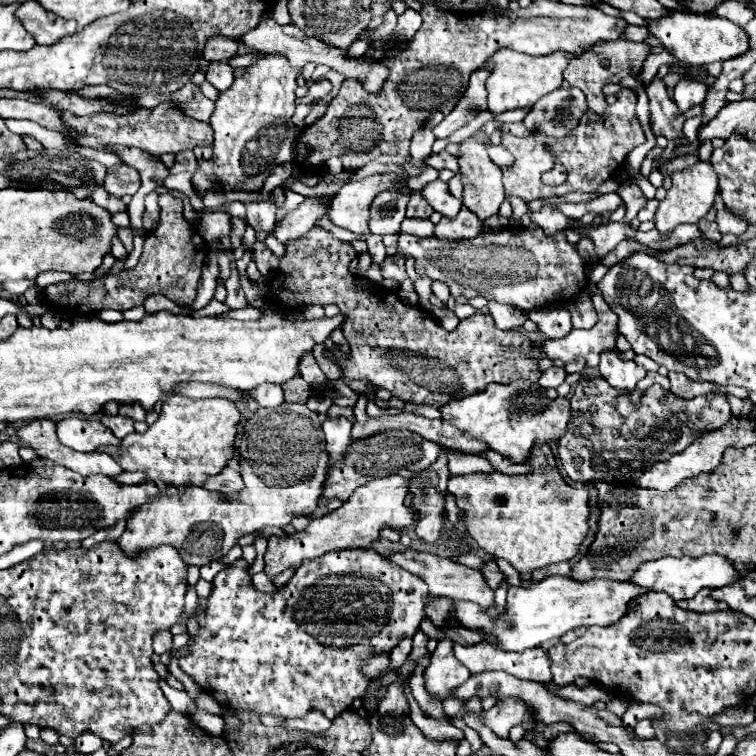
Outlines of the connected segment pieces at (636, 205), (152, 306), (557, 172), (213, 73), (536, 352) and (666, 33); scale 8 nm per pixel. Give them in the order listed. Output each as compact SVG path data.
M637 185L621 187L618 190L618 194L626 206L626 214L623 221L630 225L631 221L637 217L639 211L646 205L647 199Z
M152 295L152 297L148 297L144 301L144 309L146 309L146 313L156 313L156 311L170 311L170 313L182 313L182 315L188 313L188 309L178 307L174 301L166 299L164 295Z
M556 163L552 170L542 175L541 179L545 185L549 185L549 186L561 185L567 179L567 172L564 166L558 167Z
M210 63L206 69L206 81L210 81L218 91L224 91L234 81L234 69L228 63Z
M592 285L586 287L586 293L592 297L594 307L596 307L596 313L598 313L596 325L590 327L590 329L572 329L572 331L570 331L566 337L562 337L562 339L546 339L546 341L542 341L540 345L532 345L532 349L530 349L530 357L532 357L532 359L538 361L538 359L544 355L544 357L548 357L550 361L560 359L560 361L564 361L564 365L568 365L568 363L572 363L572 361L576 361L576 359L584 359L588 367L592 367L592 369L598 367L598 357L600 357L600 353L602 353L604 349L612 349L612 347L614 347L614 341L616 341L616 321L618 321L618 317L616 317L616 313L606 305L606 301L592 289Z
M668 11L656 21L648 21L648 33L656 37L674 59L690 65L708 65L714 61L732 59L748 49L746 33L728 19L722 17L700 17L680 11Z

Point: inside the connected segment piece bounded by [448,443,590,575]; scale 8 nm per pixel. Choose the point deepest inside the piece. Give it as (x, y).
(533, 520)

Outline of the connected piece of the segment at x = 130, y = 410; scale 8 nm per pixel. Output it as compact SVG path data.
M122 403L120 405L120 413L128 415L134 421L144 421L144 417L146 417L146 413L140 409L138 403Z

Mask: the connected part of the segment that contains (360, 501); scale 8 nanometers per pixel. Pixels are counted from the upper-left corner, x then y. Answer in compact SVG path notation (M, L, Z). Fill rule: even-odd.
M390 475L382 479L372 479L368 485L362 485L352 493L352 497L336 511L330 511L318 519L312 519L304 531L298 531L290 537L270 537L268 549L264 553L264 573L274 579L286 569L298 569L304 559L314 559L330 551L358 549L370 547L376 539L380 539L380 527L388 525L392 529L404 529L414 523L412 509L404 505L404 497L408 491L408 479L400 475Z

